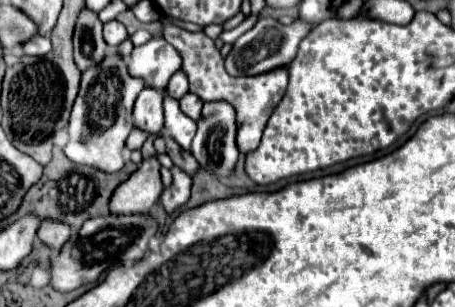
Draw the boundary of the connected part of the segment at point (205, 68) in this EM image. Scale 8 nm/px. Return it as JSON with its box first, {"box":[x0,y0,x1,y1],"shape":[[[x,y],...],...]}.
{"box":[160,19,288,153],"shape":[[[160,19],[162,23],[162,37],[180,53],[182,57],[182,71],[188,77],[190,83],[190,93],[198,95],[204,103],[210,101],[226,101],[234,107],[236,111],[236,119],[238,119],[238,131],[236,131],[236,145],[240,149],[240,153],[250,153],[256,151],[256,147],[260,145],[260,137],[262,131],[268,123],[270,113],[274,111],[274,107],[280,103],[280,99],[284,97],[286,85],[288,85],[288,69],[274,69],[266,75],[256,75],[256,77],[230,77],[224,71],[224,59],[220,55],[220,51],[216,49],[214,41],[198,31],[186,31],[182,27],[176,27],[174,23],[170,23],[168,19]]]}

